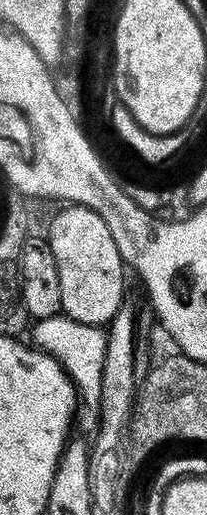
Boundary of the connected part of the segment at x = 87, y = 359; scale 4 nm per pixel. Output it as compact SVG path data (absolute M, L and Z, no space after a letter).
M60 312L52 318L38 319L30 327L30 334L32 338L30 341L38 349L44 350L46 354L53 355L62 364L63 371L74 382L78 397L81 399L82 430L89 432L88 435L91 436L97 434L99 431L99 401L101 400L101 368L105 364L105 344L107 343L104 327L81 324Z

